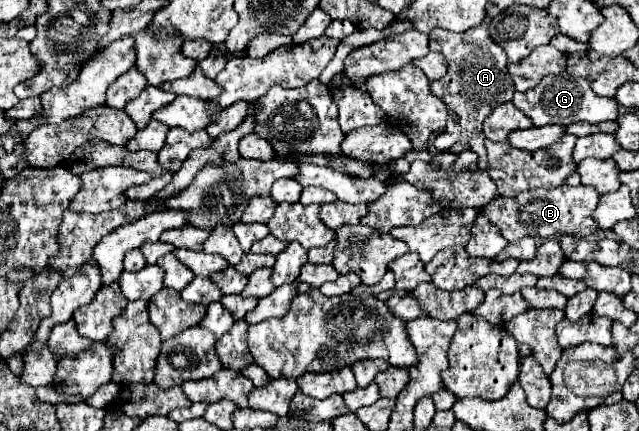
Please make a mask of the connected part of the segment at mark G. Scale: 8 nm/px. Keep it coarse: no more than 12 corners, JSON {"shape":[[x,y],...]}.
{"shape":[[546,76],[514,92],[534,126],[618,118],[586,78]]}

